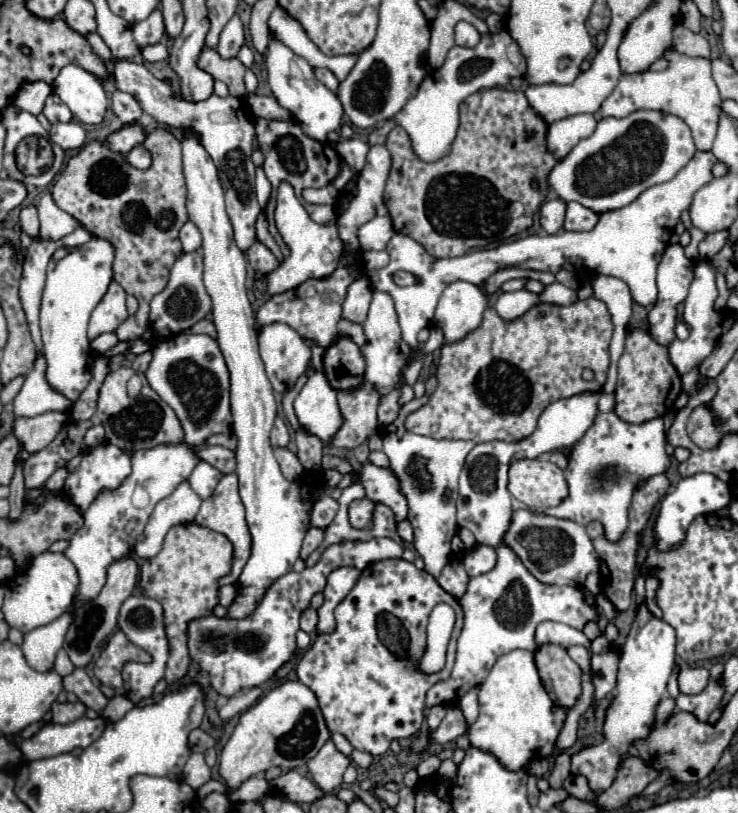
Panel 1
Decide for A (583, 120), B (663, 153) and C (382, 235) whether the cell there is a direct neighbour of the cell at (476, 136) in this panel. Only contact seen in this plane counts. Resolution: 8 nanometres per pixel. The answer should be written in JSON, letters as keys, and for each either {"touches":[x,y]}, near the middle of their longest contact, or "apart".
{"A":{"touches":[548,147]},"B":{"touches":[548,175]},"C":{"touches":[391,223]}}

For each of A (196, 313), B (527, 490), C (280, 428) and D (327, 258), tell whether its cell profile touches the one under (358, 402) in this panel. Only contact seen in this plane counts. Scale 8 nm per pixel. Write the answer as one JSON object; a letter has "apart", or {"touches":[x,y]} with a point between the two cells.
{"A":"apart","B":"apart","C":"apart","D":"apart"}

